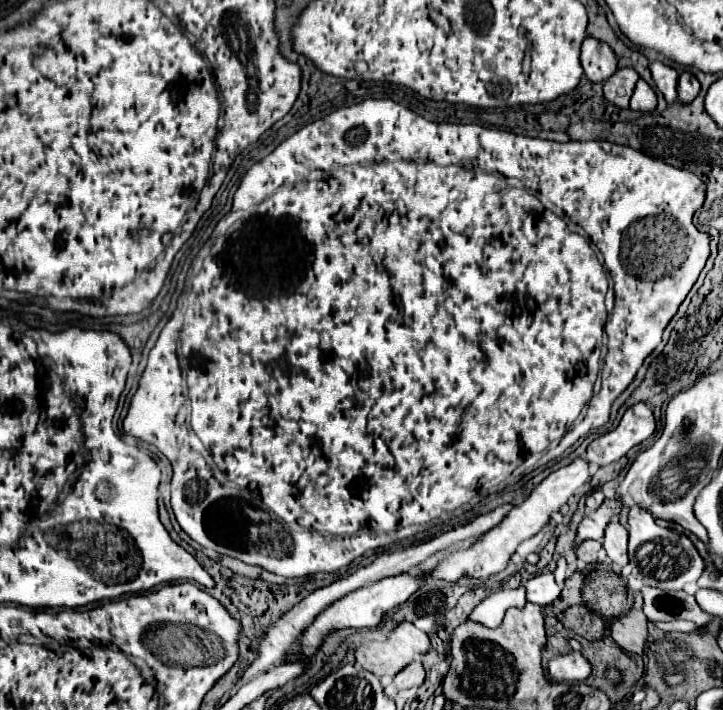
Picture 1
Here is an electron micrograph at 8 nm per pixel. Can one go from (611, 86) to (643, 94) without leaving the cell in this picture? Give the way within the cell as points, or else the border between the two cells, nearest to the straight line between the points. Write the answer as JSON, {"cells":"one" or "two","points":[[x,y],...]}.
{"cells":"two","points":[[629,107],[632,94],[634,93],[634,88],[636,87],[636,84],[638,83],[638,80],[640,78]]}

